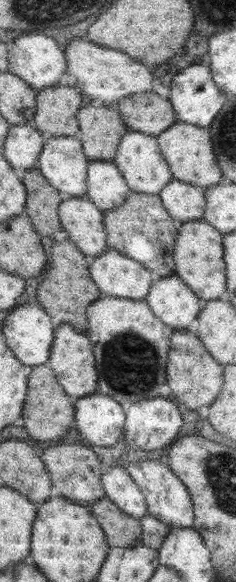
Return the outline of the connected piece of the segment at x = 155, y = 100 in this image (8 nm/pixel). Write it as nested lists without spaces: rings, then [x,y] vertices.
[[[134,93],[118,102],[129,129],[158,136],[178,121],[177,112],[170,98],[160,97],[157,93]]]

